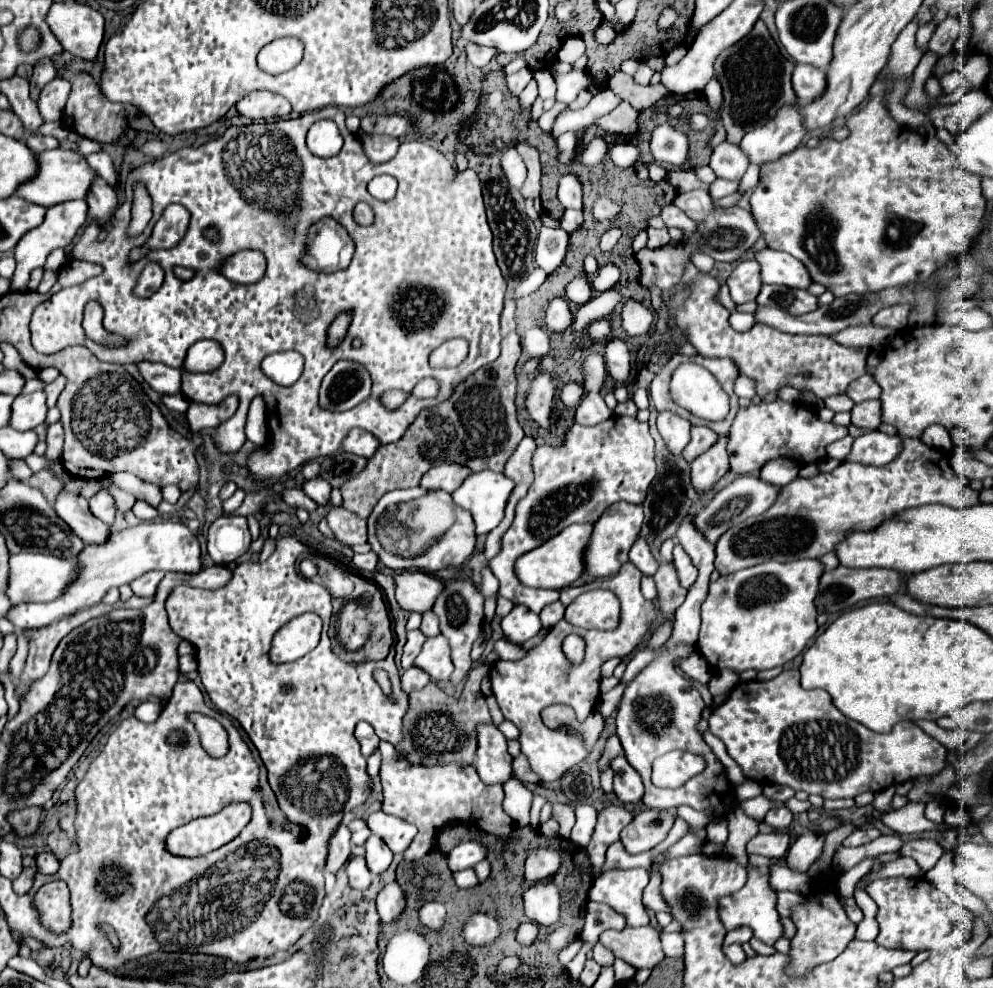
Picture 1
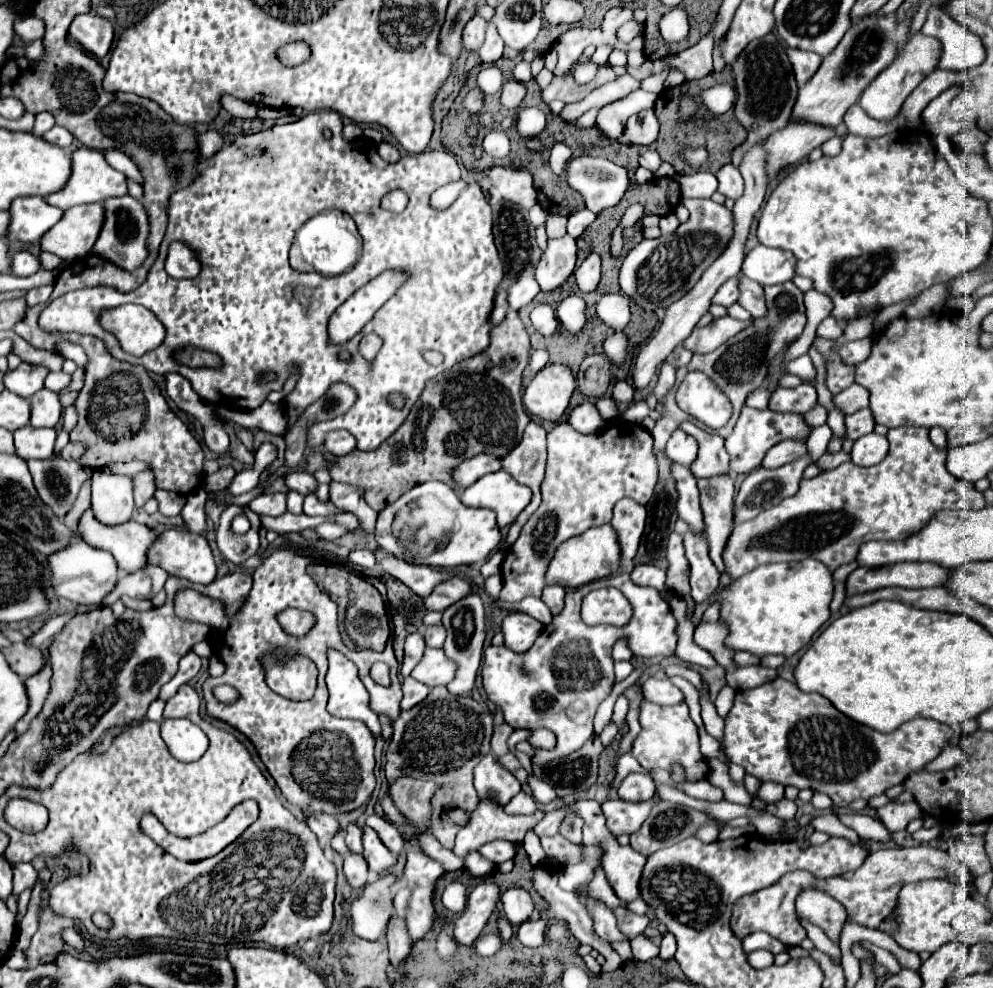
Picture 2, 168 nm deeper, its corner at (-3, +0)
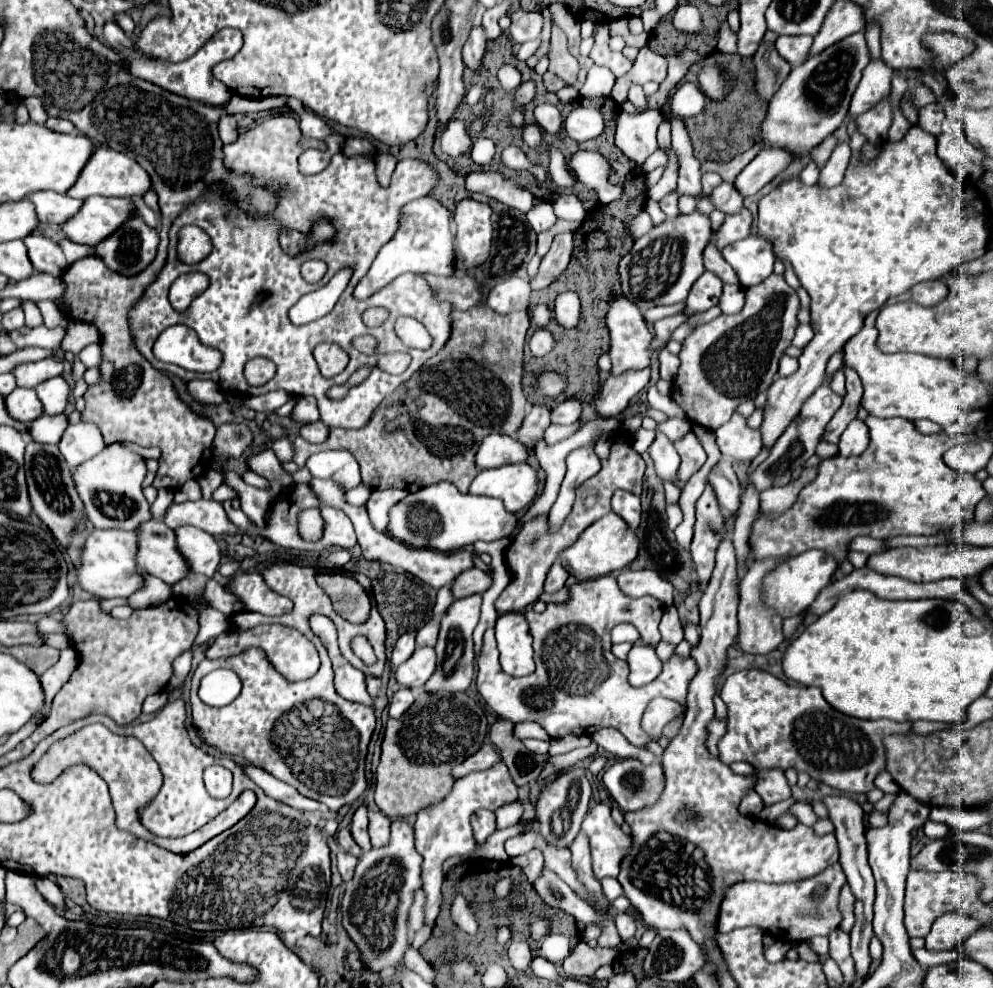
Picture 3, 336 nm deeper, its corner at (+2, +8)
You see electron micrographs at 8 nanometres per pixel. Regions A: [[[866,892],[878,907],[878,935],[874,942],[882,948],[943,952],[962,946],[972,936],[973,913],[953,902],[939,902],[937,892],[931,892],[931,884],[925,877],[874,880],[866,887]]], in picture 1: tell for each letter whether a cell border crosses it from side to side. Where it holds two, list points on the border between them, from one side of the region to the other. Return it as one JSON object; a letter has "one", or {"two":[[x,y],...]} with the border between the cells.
{"A":"one"}

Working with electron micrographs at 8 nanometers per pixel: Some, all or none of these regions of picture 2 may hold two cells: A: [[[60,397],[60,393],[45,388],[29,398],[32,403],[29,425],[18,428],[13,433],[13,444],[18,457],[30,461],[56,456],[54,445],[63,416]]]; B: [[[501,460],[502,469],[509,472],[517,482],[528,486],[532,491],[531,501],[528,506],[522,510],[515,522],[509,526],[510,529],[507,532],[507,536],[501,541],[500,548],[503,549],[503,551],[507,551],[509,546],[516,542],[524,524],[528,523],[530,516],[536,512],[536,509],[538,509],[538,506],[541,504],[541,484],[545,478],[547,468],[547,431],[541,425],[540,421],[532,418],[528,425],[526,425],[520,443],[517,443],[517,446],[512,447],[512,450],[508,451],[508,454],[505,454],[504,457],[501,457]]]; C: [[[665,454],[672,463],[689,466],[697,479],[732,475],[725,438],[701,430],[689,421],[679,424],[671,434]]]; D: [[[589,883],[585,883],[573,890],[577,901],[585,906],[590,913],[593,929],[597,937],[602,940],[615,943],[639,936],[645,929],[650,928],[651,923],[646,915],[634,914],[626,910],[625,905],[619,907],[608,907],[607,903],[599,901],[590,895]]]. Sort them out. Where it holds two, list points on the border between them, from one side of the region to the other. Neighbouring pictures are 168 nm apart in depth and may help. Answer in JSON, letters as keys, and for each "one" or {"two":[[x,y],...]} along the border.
{"A":{"two":[[29,425],[31,424],[35,427],[54,426],[57,428]]},"B":"one","C":{"two":[[679,426],[697,441],[698,453],[695,460],[689,466]]},"D":{"two":[[614,908],[617,927],[625,938]]}}

